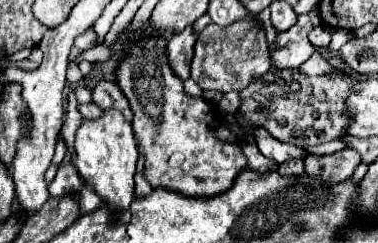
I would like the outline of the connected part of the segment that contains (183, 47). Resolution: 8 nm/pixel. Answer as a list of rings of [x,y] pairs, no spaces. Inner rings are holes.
[[[191,25],[175,33],[169,41],[169,63],[173,63],[173,71],[177,71],[177,75],[181,75],[183,81],[189,77],[193,45],[195,45],[195,31]]]

